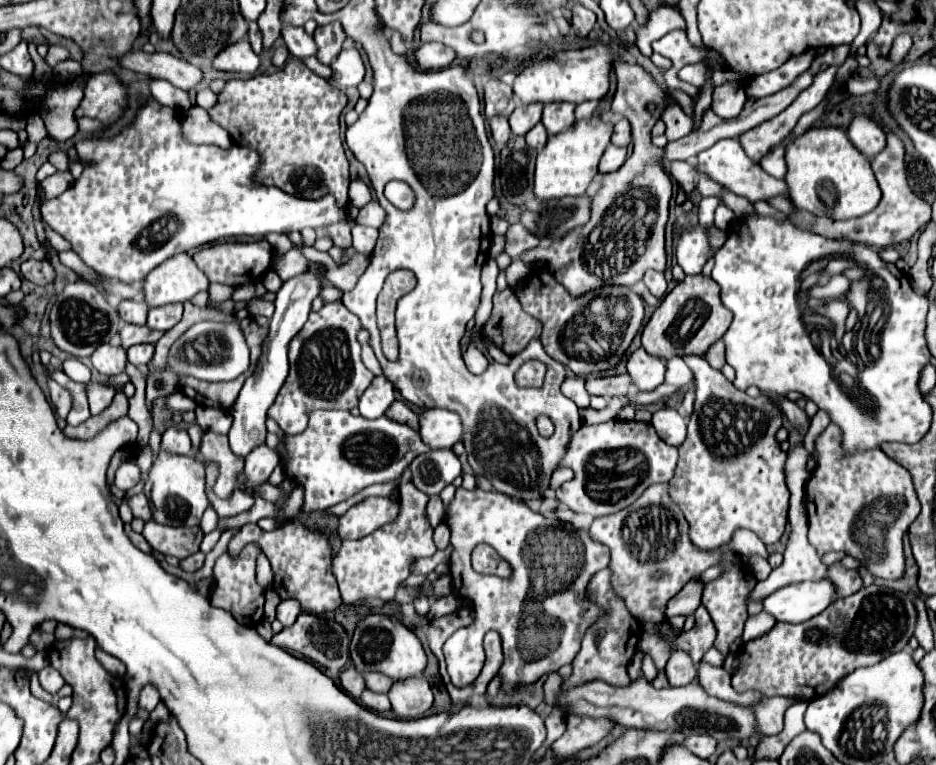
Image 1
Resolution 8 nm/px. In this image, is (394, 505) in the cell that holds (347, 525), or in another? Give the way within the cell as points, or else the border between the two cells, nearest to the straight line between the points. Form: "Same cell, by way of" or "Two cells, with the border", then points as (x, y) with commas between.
Same cell, by way of (386, 517)

